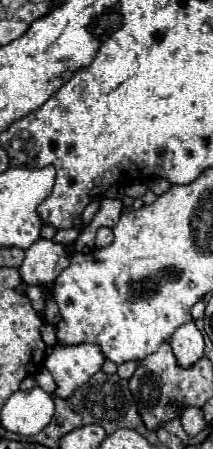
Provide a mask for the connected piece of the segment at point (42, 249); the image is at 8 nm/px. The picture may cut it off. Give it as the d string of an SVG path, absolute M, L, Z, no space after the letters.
M38 239L26 251L22 265L18 267L24 285L50 285L62 269L68 267L70 255L64 245L56 245L48 239Z

